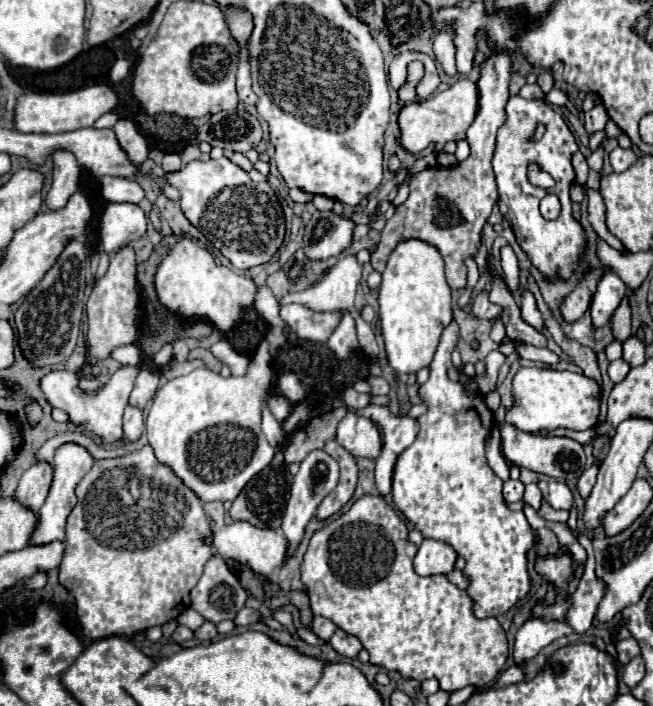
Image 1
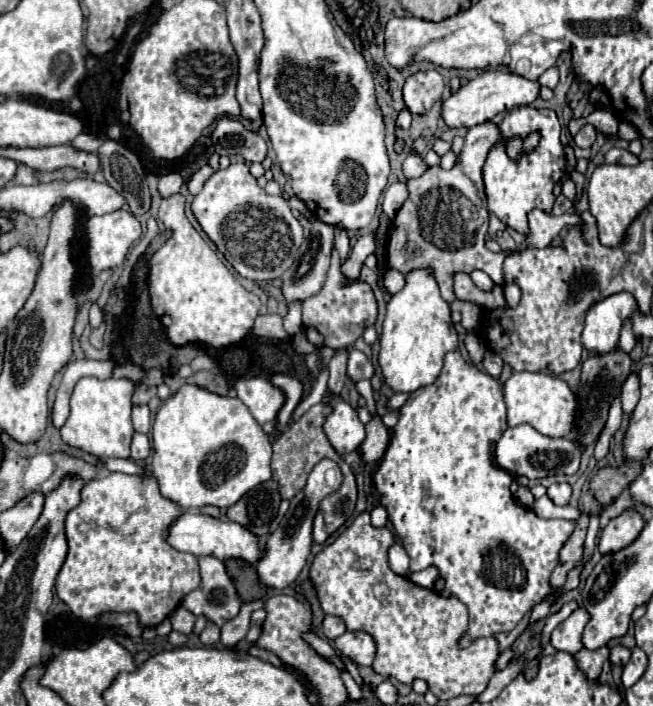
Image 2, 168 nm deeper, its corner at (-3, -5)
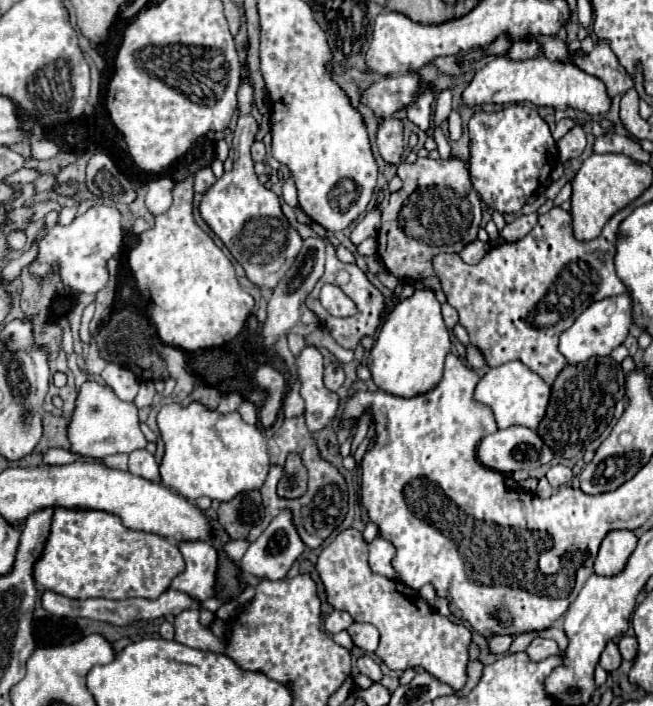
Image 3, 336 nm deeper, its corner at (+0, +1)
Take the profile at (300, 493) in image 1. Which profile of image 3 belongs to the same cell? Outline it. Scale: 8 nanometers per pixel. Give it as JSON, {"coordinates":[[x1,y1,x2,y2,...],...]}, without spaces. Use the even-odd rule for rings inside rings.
{"coordinates":[[281,511,271,523,269,527,261,533,261,537,257,541,253,541,247,549,247,553,243,555,243,561,241,561,241,569,255,575,255,577,267,577,267,579,283,579,287,575,287,571,291,569,291,565,297,561,297,557,303,553,305,545,303,541,299,539,295,527,293,527,293,521,291,521,291,513,289,511]]}

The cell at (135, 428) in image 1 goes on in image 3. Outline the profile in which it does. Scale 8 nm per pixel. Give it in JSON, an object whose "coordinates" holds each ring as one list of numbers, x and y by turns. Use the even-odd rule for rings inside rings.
{"coordinates":[[145,449,133,451,133,453,129,455,129,473,139,475,139,477,149,479,149,481,155,481,155,483,161,481,159,465,157,465,155,457,153,457,149,451,145,451]]}

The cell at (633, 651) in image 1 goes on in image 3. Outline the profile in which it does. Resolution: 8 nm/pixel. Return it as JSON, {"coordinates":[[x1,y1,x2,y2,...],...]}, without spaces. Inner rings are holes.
{"coordinates":[[609,641,609,643,607,643,607,647,605,647,605,651,603,651,603,655,601,655,599,665,601,665,607,673,611,673,611,671,619,669,621,661,623,661,623,659,621,659,621,653,619,653,617,645,615,645,613,641]]}

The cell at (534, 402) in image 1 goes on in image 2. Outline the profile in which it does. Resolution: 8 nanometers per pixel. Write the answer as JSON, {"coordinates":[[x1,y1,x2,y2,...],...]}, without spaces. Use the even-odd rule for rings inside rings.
{"coordinates":[[514,371,510,379,504,383,504,403,508,409,508,425,516,427,522,423,532,425,538,433,548,437,564,437,572,433,572,425,576,425,576,393,568,387,568,383,560,377,532,371]]}

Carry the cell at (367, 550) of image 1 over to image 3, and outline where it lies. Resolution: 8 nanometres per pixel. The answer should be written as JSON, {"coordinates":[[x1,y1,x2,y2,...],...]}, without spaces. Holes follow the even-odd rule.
{"coordinates":[[357,529,341,531,319,555,317,571,327,591,327,601,335,609,347,611,359,623,371,623,379,629,381,641,375,655,393,671,409,667,423,667,439,681,461,689,467,683,467,647,471,631,465,625,451,623,447,617,433,611,417,591,409,589,395,579,377,575,367,565,369,545]]}

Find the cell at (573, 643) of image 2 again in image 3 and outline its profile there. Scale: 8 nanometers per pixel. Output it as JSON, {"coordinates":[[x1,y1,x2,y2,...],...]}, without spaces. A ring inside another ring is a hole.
{"coordinates":[[535,637,535,639,531,641,531,645,527,647,525,653,529,655,531,661,543,661,543,659,547,659,547,657,551,657,551,655,559,655,559,647,557,647,557,643,555,643,553,639]]}

